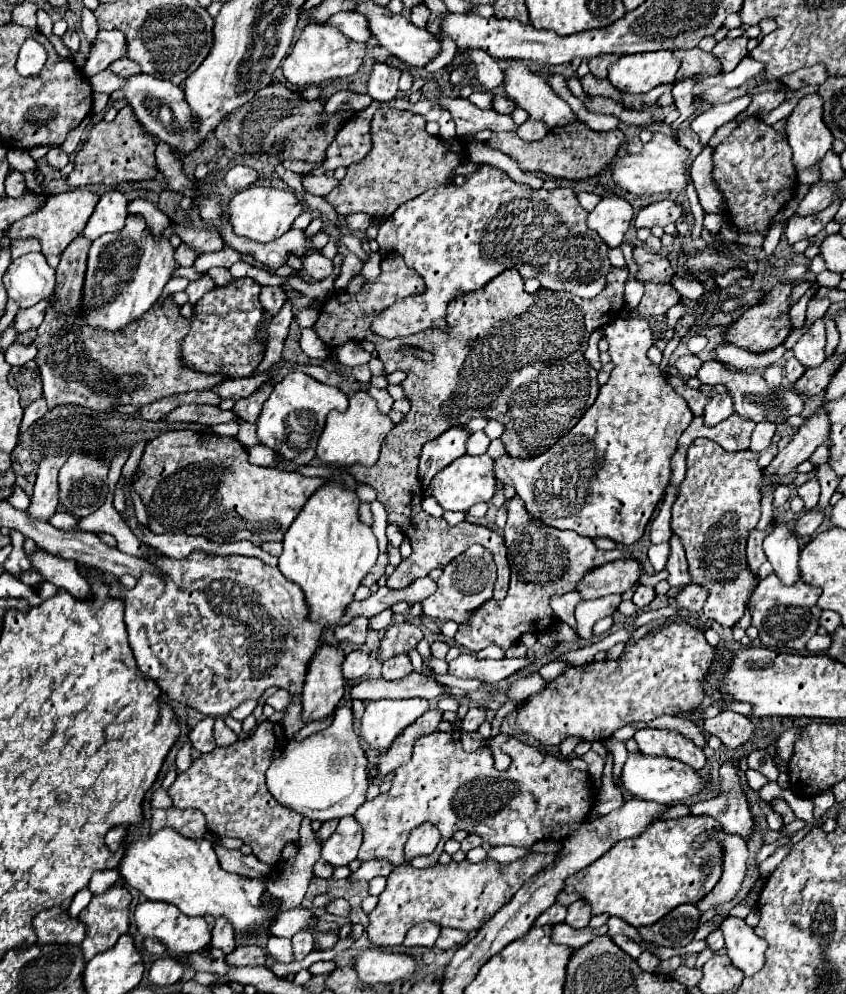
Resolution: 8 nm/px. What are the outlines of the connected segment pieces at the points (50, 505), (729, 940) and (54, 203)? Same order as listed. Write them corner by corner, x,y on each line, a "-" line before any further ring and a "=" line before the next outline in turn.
63,455
59,457
47,457
41,461
39,469
37,469
37,481
35,481
35,489
31,495
31,503
27,507
29,517
39,519
39,521
49,521
55,511
57,511
57,473
63,465
63,461
67,461
=
723,917
721,933
725,935
725,949
729,959
745,973
753,975
763,967
767,943
755,935
753,927
749,927
739,917
=
73,189
67,193
59,193
59,195
51,195
35,213
15,221
15,225
9,227
11,237
19,239
19,237
39,237
41,245
43,245
43,253
45,255
61,255
63,249
85,229
95,205
99,201
97,193
91,193
89,189

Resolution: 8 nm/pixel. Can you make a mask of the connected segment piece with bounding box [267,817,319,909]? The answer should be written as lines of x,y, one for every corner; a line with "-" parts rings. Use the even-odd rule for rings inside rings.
307,817
301,823
299,837
301,837
301,847
295,863
291,867
281,869
275,877
267,881
267,891
277,893
281,905
287,905
287,909
303,901
307,887
313,879
313,863
319,859
319,841
315,839
311,831
311,821
307,821

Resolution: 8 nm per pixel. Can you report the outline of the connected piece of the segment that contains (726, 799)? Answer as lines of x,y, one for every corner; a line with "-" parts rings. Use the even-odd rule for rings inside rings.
733,759
721,763
719,779
721,779
721,793
715,797
715,803
693,803
691,813
711,815
725,827
725,831
739,833
747,841
753,831
753,819
749,813
747,795
741,787
739,767

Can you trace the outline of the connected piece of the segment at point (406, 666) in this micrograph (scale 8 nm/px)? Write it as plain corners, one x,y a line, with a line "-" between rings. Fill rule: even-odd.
391,657
391,661
383,663
383,677
387,681
407,677
407,673
411,673
411,671
413,671
413,665
411,665
409,657

